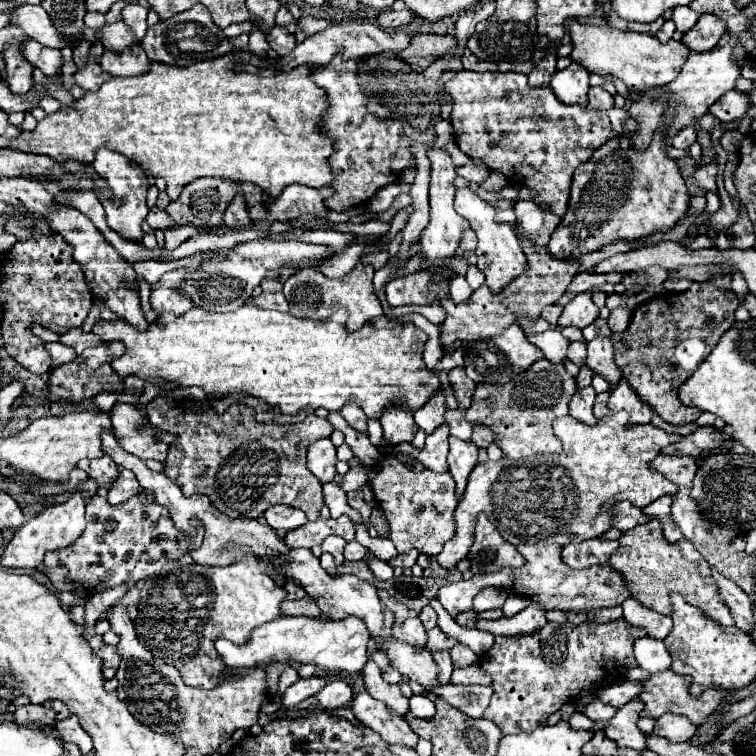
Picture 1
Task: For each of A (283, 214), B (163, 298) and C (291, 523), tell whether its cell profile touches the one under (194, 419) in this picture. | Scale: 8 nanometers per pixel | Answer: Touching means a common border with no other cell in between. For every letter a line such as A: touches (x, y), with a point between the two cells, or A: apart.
A: apart
B: apart
C: touches (290, 506)

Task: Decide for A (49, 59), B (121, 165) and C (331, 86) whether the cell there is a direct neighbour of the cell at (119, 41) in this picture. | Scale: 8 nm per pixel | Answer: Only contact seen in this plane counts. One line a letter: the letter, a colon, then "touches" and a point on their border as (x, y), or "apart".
A: apart
B: apart
C: apart

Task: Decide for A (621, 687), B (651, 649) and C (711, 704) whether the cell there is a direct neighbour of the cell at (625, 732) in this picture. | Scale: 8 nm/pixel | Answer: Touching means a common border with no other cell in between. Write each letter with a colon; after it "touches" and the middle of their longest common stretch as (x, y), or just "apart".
A: touches (628, 702)
B: apart
C: touches (643, 705)

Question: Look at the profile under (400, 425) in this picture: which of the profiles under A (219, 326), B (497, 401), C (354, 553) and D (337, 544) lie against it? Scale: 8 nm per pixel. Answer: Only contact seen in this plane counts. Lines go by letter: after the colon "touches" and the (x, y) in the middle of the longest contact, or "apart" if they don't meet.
A: touches (395, 405)
B: apart
C: apart
D: apart

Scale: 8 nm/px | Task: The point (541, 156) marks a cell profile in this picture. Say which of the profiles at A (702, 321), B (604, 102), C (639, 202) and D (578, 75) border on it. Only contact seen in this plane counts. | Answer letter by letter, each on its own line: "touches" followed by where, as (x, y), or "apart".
A: apart
B: touches (598, 109)
C: touches (584, 162)
D: touches (562, 101)

